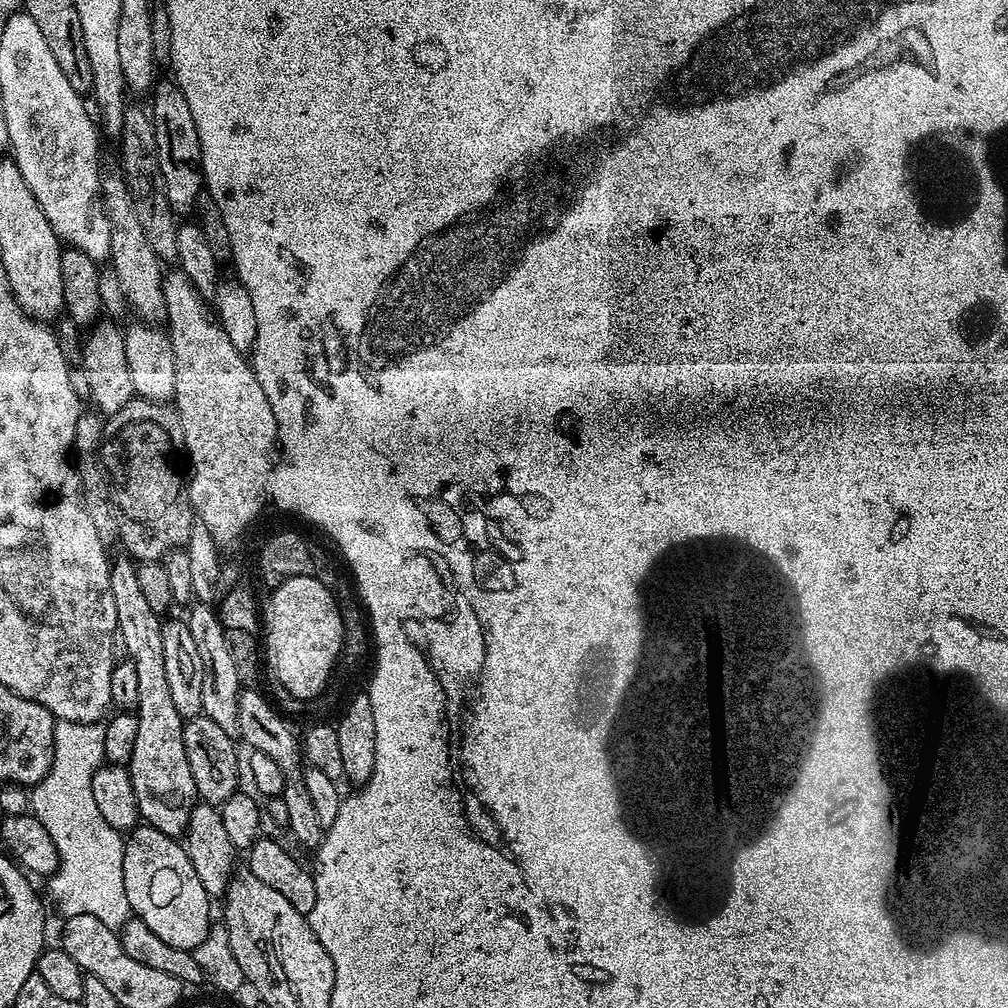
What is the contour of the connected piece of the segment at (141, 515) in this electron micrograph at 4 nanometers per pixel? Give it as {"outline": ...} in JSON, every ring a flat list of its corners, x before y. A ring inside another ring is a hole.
{"outline":[[134,398,123,410,116,413,107,421,104,429,104,439,100,446,98,459,104,465,104,474,108,477,108,486,112,493,112,503,115,504,117,512,120,514,120,538,119,543,124,544,123,551,131,556,137,562,160,562,168,555,177,550,183,549,187,545,190,534,192,533,192,525,194,523,194,513,192,503,188,500,185,481,178,473,172,469,172,464,168,461,168,432,164,429,164,416,159,412,159,407,154,406,153,401,143,398]]}

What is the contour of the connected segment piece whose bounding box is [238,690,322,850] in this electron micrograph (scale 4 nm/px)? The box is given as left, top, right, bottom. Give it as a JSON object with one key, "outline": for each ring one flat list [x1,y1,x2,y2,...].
{"outline":[[244,690,240,693,238,702,239,735,249,744,252,752,270,754,284,775,284,794,286,810,290,814,286,828,292,831,292,836,304,848,319,849,322,839,322,829,318,822,318,813,314,810,314,802,310,798,310,790,306,790,302,775,302,744,292,733,292,728,272,709,272,704,263,696,260,690]]}

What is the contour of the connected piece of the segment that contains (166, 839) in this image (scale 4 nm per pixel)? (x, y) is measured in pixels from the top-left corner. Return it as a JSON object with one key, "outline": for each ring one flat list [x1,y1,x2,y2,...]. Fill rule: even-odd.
{"outline":[[137,827,127,837,124,846,122,878,129,909,146,922,162,942,191,950,206,938,214,920,212,908,208,905,211,904,210,898,194,866,190,866,187,847,179,839,162,834,157,828]]}

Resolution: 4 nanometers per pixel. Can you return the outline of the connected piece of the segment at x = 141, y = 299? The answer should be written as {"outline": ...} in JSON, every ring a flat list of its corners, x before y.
{"outline":[[105,175,100,181,100,199,104,202,104,214,110,222,110,267,118,274,118,282,122,282,122,294,128,300,131,311,137,312,143,323,160,326,168,318,166,298,162,294,165,269,142,231,138,214,134,214,128,183,123,175,115,175]]}

